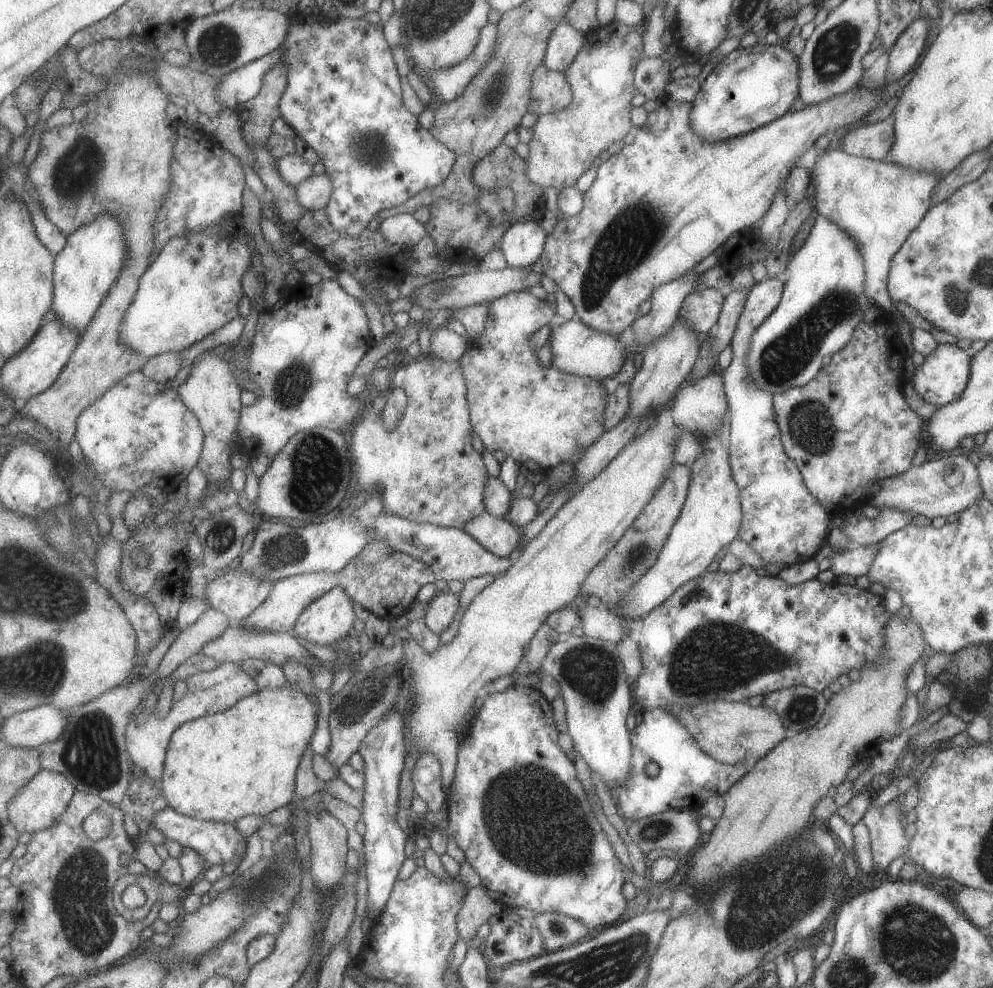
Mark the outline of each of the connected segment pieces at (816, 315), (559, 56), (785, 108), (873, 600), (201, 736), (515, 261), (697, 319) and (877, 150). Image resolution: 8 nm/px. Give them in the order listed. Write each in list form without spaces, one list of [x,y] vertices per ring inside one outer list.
[[[820,214],[806,242],[785,261],[789,279],[784,284],[781,301],[752,334],[746,354],[752,382],[772,395],[808,384],[827,359],[850,342],[866,310],[877,306],[865,292],[866,268],[860,246],[848,232]]]
[[[566,17],[551,38],[545,63],[554,71],[566,72],[574,64],[584,36]]]
[[[784,43],[740,46],[723,57],[701,83],[698,96],[692,102],[690,122],[698,136],[710,142],[736,138],[774,122],[799,105],[800,63]]]
[[[744,564],[740,570],[736,570],[732,574],[722,571],[704,571],[698,578],[678,586],[670,598],[660,602],[660,606],[656,606],[642,618],[640,622],[642,624],[635,634],[638,648],[640,648],[640,660],[642,660],[642,674],[633,683],[636,686],[636,700],[646,709],[667,709],[668,706],[680,706],[680,708],[699,706],[702,703],[716,700],[746,703],[752,696],[765,696],[774,691],[798,685],[807,686],[823,693],[832,682],[853,669],[862,670],[868,664],[882,664],[884,640],[886,640],[884,630],[892,615],[886,610],[882,596],[872,594],[869,589],[860,590],[855,586],[840,584],[837,581],[830,584],[814,578],[792,586],[786,584],[779,576],[759,576],[756,569]]]
[[[291,687],[261,689],[226,712],[210,714],[181,726],[167,756],[162,787],[174,810],[205,821],[235,823],[245,816],[268,816],[298,799],[298,777],[304,754],[318,732],[320,706],[304,691]]]
[[[522,221],[505,234],[502,249],[513,267],[534,266],[543,258],[550,235],[538,222]]]
[[[714,287],[704,290],[694,289],[680,308],[680,320],[688,322],[688,326],[697,332],[713,332],[724,304],[724,294]]]
[[[890,114],[884,121],[849,130],[842,150],[855,157],[888,161],[894,140],[894,115]]]

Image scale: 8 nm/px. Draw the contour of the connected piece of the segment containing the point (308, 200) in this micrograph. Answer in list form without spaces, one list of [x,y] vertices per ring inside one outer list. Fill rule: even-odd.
[[[328,173],[315,174],[298,186],[300,202],[308,210],[326,210],[334,196],[334,190],[336,185]]]

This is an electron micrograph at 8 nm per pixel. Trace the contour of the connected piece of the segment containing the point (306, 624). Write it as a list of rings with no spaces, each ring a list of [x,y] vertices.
[[[340,585],[327,592],[300,617],[297,636],[321,648],[348,638],[358,620],[354,601],[347,588]]]

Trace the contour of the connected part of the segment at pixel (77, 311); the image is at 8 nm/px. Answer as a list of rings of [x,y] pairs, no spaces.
[[[112,212],[100,214],[96,222],[69,236],[68,246],[55,264],[55,306],[57,318],[84,335],[95,321],[100,307],[119,282],[130,256],[126,226]]]

